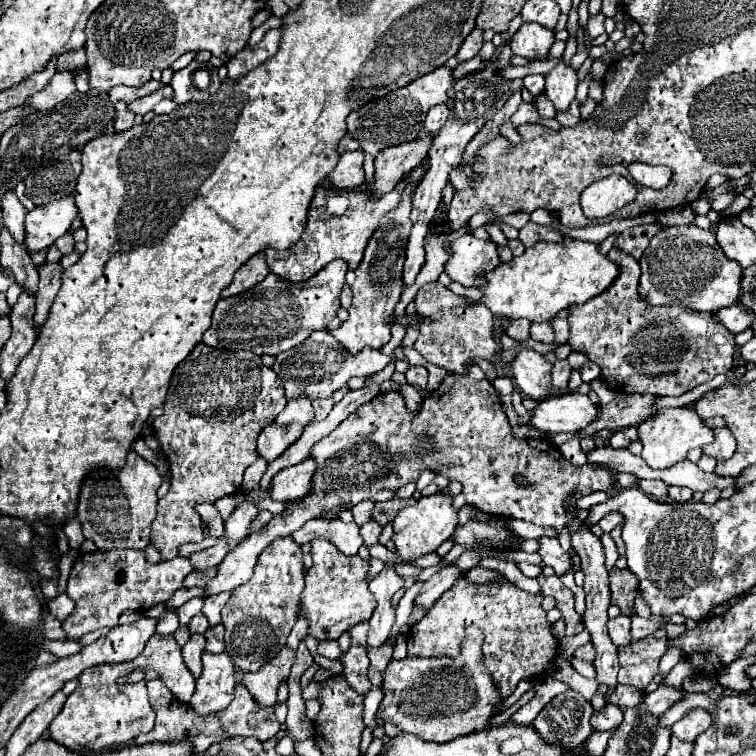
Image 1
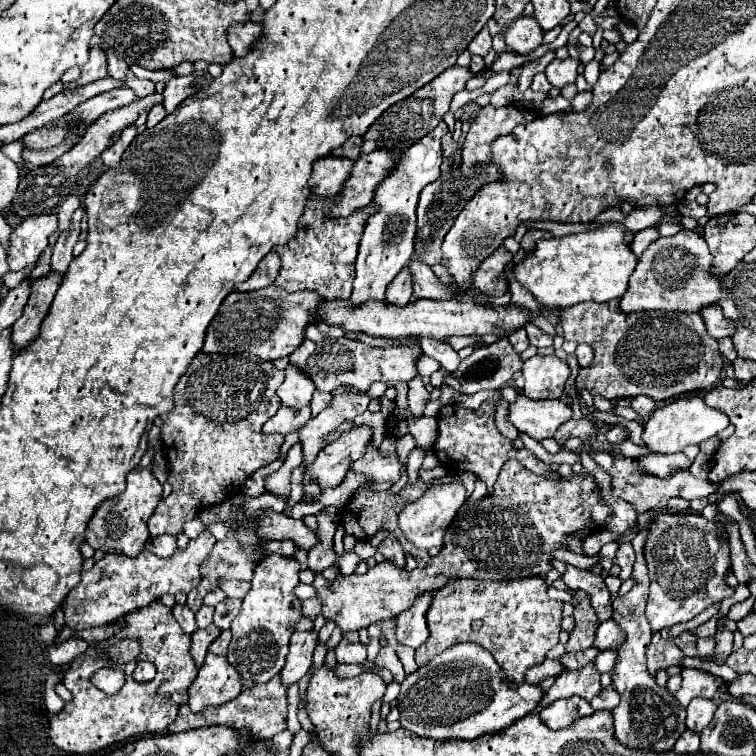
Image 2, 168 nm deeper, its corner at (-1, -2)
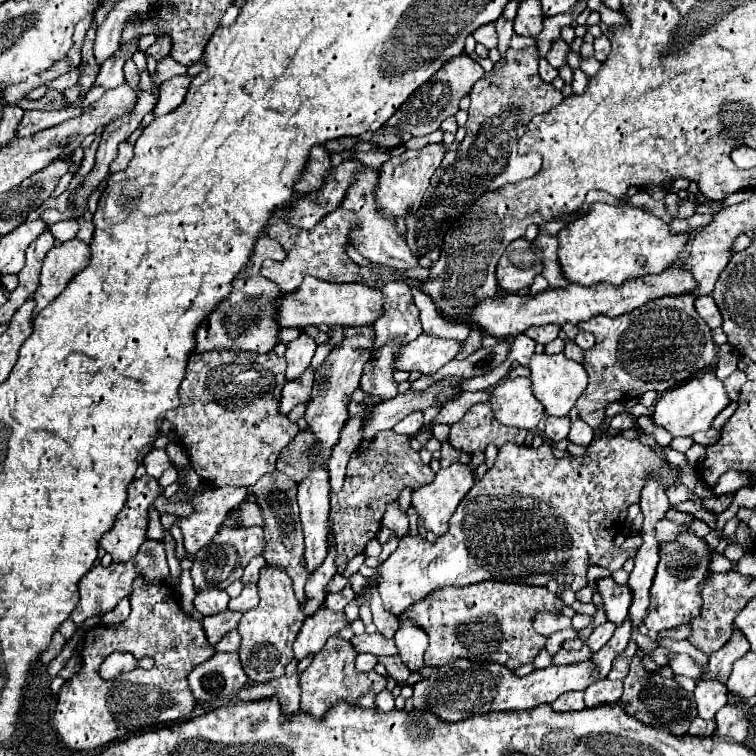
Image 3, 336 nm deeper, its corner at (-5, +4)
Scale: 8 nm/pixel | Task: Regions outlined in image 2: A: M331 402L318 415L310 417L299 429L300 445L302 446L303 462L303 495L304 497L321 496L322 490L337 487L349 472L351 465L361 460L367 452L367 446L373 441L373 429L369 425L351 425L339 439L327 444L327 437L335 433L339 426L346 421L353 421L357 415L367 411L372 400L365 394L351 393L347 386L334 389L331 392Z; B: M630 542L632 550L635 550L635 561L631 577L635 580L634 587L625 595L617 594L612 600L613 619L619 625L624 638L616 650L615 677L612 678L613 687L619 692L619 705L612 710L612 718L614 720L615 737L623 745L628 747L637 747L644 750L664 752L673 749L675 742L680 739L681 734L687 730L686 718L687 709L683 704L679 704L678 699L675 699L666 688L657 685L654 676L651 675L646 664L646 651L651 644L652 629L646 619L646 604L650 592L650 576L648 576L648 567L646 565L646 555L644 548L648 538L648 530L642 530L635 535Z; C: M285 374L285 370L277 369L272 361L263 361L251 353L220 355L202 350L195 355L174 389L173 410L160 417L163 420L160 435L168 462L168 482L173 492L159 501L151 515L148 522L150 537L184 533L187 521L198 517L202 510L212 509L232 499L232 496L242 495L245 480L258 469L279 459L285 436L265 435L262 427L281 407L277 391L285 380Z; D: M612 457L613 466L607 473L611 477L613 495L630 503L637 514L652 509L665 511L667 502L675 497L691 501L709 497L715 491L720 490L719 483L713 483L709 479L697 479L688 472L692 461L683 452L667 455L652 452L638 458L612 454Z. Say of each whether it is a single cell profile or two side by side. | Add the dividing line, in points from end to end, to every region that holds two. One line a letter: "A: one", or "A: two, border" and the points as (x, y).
A: two, border (328, 444), (318, 453), (307, 468), (307, 472), (317, 481), (322, 489)
B: one
C: one
D: two, border (638, 458), (637, 462), (643, 468), (659, 477), (665, 477), (676, 470), (687, 470)

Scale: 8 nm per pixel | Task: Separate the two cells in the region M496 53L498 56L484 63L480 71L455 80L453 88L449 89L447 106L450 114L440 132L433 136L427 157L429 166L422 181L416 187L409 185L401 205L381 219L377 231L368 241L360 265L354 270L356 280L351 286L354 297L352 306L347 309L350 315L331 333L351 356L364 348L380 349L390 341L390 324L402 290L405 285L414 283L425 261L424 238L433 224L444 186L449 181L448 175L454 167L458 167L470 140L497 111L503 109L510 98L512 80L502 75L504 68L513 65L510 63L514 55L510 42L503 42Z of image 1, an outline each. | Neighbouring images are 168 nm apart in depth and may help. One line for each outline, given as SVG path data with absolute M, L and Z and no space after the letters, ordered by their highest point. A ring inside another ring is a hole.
M503 42L496 53L498 56L484 63L480 71L455 80L453 88L449 89L447 106L450 114L448 120L446 120L440 132L433 136L433 142L427 157L429 166L426 167L427 170L422 181L414 187L414 193L412 193L411 230L406 244L406 260L402 274L404 285L414 283L419 269L422 268L423 261L425 261L424 238L433 224L436 209L440 200L442 200L444 186L447 186L449 181L449 173L454 167L458 167L459 161L462 159L463 150L465 150L470 140L480 132L480 129L497 111L503 109L506 101L510 98L510 84L512 80L506 79L502 75L504 68L513 65L510 63L514 55L512 48L510 48L510 42Z
M409 185L402 197L401 205L381 219L377 231L368 241L360 265L354 270L356 280L351 286L354 297L352 306L347 309L350 315L331 333L351 356L362 352L364 348L380 349L391 339L391 320L405 287L402 274L406 260L406 244L411 230L412 193L414 186Z

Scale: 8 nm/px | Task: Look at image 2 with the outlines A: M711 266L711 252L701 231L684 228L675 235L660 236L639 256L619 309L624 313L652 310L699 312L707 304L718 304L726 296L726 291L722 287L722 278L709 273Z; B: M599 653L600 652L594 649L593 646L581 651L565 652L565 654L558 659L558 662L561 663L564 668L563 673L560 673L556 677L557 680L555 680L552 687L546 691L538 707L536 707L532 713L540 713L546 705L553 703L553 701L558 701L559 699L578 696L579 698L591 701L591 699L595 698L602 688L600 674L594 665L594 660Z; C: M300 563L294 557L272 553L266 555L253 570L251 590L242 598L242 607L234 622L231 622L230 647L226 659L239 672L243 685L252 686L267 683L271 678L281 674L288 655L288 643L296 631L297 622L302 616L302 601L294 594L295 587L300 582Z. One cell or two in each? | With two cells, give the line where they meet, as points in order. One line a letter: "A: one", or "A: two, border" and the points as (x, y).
A: one
B: two, border (593, 662), (588, 662), (576, 669), (564, 670)
C: one

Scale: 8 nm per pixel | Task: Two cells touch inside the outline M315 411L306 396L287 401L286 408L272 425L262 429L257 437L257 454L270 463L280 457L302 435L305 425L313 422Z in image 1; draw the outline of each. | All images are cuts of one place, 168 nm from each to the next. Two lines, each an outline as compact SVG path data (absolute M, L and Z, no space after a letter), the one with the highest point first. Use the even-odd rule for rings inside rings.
M306 396L287 401L286 408L274 420L275 425L283 427L290 424L309 425L313 422L315 411L312 402Z
M290 424L280 427L279 425L268 425L262 429L257 437L257 454L260 459L270 463L280 457L294 441L302 435L304 426Z

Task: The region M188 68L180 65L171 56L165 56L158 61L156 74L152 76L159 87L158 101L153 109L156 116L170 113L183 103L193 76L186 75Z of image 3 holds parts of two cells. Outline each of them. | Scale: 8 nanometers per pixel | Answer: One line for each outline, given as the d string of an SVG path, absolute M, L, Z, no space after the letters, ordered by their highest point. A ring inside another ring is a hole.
M165 56L163 59L158 61L156 74L152 76L152 81L154 81L154 83L160 87L163 81L166 81L174 76L184 75L187 73L187 71L188 68L186 66L180 65L180 63L174 61L171 56Z
M184 74L163 81L159 87L157 104L153 109L155 115L162 116L177 109L185 100L193 78L191 75Z

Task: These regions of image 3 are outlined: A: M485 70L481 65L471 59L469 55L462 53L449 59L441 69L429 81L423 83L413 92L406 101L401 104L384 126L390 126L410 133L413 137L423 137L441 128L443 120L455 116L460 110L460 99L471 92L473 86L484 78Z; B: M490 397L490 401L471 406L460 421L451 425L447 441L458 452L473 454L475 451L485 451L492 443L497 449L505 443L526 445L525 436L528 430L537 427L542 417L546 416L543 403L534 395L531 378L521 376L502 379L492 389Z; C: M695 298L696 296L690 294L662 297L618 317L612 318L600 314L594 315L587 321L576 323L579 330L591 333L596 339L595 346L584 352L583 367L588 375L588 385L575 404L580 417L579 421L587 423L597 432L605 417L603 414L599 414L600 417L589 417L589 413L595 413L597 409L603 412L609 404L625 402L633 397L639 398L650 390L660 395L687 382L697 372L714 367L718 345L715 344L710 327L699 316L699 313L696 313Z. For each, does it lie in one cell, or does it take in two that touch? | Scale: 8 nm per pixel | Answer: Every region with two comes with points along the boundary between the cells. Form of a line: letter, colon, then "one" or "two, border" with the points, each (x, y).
A: one
B: two, border (490, 401), (491, 411), (496, 420), (503, 424), (527, 430)
C: one

